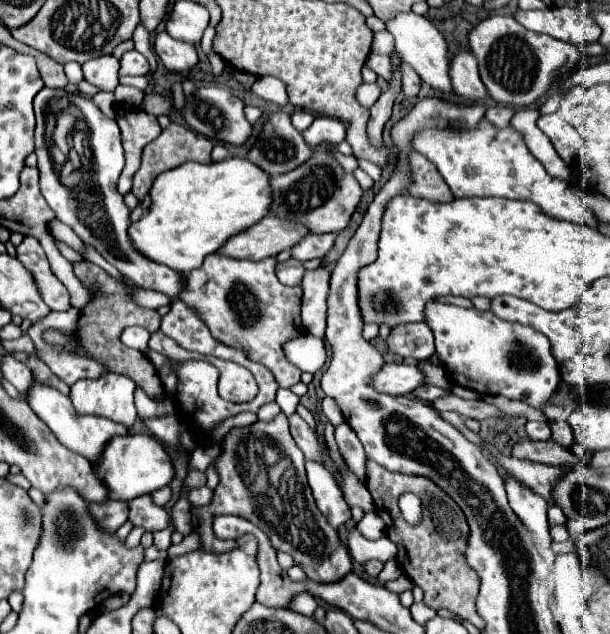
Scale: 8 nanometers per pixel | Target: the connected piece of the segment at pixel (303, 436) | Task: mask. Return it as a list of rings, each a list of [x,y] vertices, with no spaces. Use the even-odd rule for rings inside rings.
[[[298,413],[290,415],[288,421],[290,421],[290,433],[292,433],[296,445],[302,449],[304,457],[306,457],[306,459],[314,459],[314,461],[322,461],[322,459],[320,459],[320,443],[324,443],[324,439],[318,437],[318,435],[306,425],[306,421],[304,421]]]

